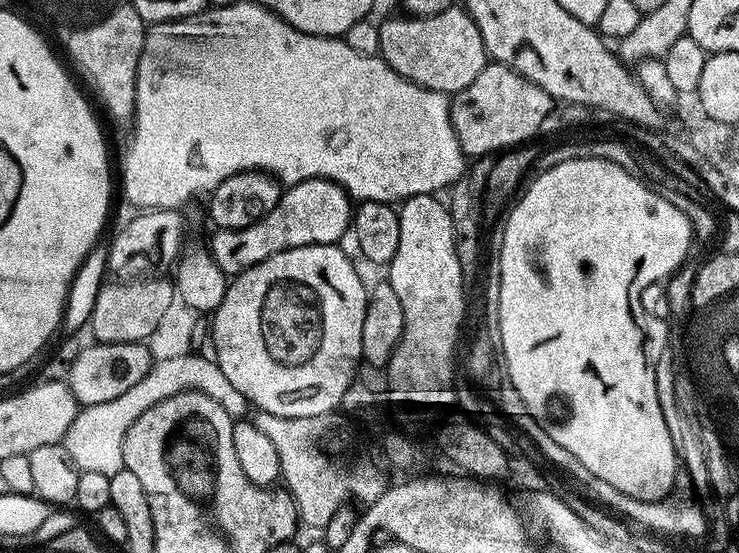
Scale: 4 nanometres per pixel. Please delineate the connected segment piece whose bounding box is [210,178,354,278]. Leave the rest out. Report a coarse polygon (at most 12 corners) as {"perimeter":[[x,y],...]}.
{"perimeter":[[303,180],[245,228],[216,228],[224,275],[291,248],[339,245],[354,204],[334,181]]}

